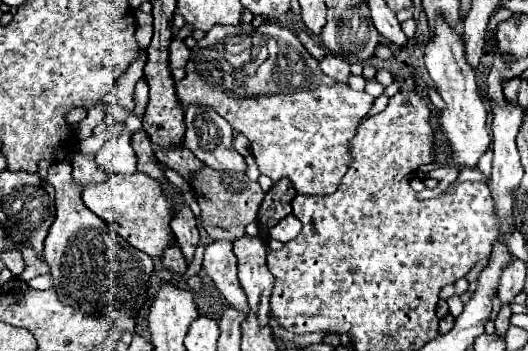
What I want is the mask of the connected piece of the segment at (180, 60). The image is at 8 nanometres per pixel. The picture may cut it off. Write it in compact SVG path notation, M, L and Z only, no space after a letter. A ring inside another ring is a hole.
M172 40L170 48L168 48L168 66L170 68L184 68L188 62L190 50L186 48L186 44L182 40Z

